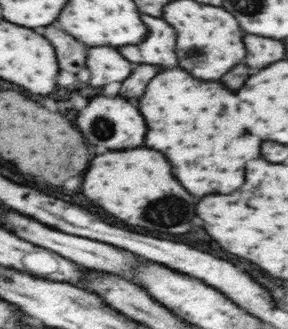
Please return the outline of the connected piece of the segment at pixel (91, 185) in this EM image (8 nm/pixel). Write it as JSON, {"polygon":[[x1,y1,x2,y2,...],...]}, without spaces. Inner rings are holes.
{"polygon":[[127,149,127,151,107,151,97,155,89,163,91,173,83,177,81,193,97,203,105,213,111,213,115,219,131,225,141,227,155,233,187,233,191,229,191,219,195,217,195,203,193,199,171,175,169,163,165,157,151,149]]}

